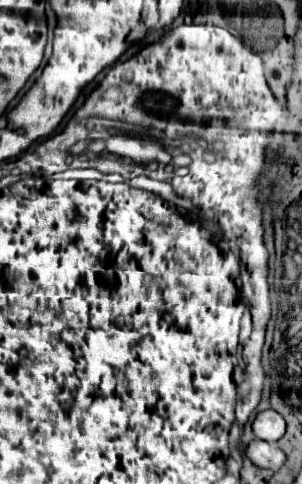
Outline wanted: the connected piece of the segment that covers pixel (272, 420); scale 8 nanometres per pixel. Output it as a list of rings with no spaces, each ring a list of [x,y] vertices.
[[[267,409],[267,411],[261,411],[261,413],[255,415],[251,429],[253,429],[253,435],[257,439],[277,443],[285,433],[285,419],[277,411]]]

